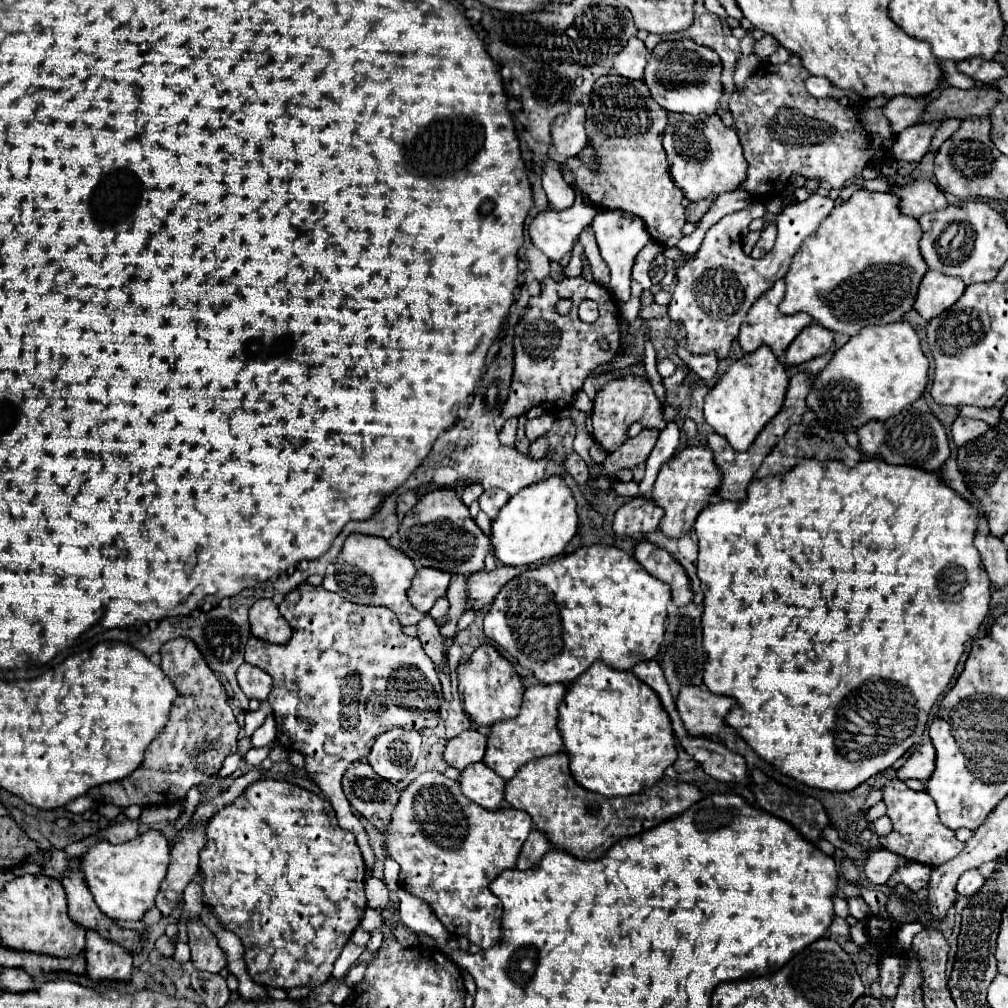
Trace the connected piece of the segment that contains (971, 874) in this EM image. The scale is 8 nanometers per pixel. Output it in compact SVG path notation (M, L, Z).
M969 869L961 875L957 883L957 893L963 897L971 897L981 889L981 885L983 885L983 875L977 869Z

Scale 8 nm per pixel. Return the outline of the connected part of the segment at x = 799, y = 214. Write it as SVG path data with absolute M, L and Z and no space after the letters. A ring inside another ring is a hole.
M819 193L811 195L807 201L789 205L777 215L777 241L775 247L765 255L765 259L753 259L743 253L741 233L747 229L752 220L765 215L765 207L761 202L751 201L741 211L725 215L717 225L713 225L699 251L691 261L677 271L677 287L673 289L669 303L671 323L683 323L687 327L687 349L693 355L703 355L715 351L719 359L727 359L731 343L737 339L739 325L743 323L749 307L769 289L775 281L783 279L793 253L801 247L801 243L815 233L819 223L831 213L835 201L831 197L823 197Z

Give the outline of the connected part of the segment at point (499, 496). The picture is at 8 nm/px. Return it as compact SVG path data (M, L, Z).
M485 489L483 495L479 497L479 505L481 511L485 511L489 515L489 519L495 519L499 515L499 509L509 501L509 493L505 493L503 489Z

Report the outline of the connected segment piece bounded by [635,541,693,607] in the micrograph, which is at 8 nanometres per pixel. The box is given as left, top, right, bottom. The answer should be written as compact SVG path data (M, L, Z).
M639 541L635 545L635 559L643 565L643 569L649 575L657 577L659 581L663 581L671 587L673 603L677 607L685 607L685 605L689 605L689 601L693 601L691 583L689 583L685 569L665 549L653 545L651 541Z

